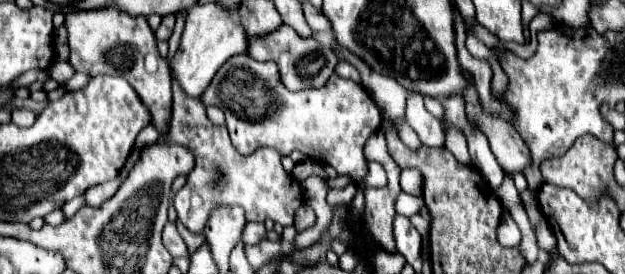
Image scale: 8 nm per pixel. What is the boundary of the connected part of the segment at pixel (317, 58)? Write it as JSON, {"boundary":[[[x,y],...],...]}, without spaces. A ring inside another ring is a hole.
{"boundary":[[[281,25],[275,33],[261,37],[261,39],[249,39],[249,55],[257,61],[275,61],[279,67],[281,83],[289,91],[303,91],[311,87],[323,87],[327,79],[333,75],[333,69],[337,65],[337,55],[333,49],[319,49],[319,43],[315,39],[301,39],[291,27]],[[281,55],[287,55],[289,59],[281,61]]]}

